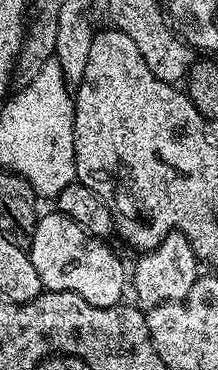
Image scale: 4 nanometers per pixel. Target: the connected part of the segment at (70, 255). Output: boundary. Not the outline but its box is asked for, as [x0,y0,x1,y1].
[26,210,126,308]

